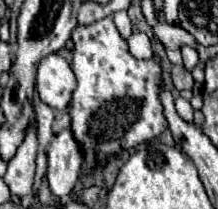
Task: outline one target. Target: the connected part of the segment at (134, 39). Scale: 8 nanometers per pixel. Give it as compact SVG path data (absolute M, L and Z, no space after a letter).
M133 32L129 36L129 50L135 58L151 58L153 56L153 50L151 50L151 40L147 34L143 32Z

